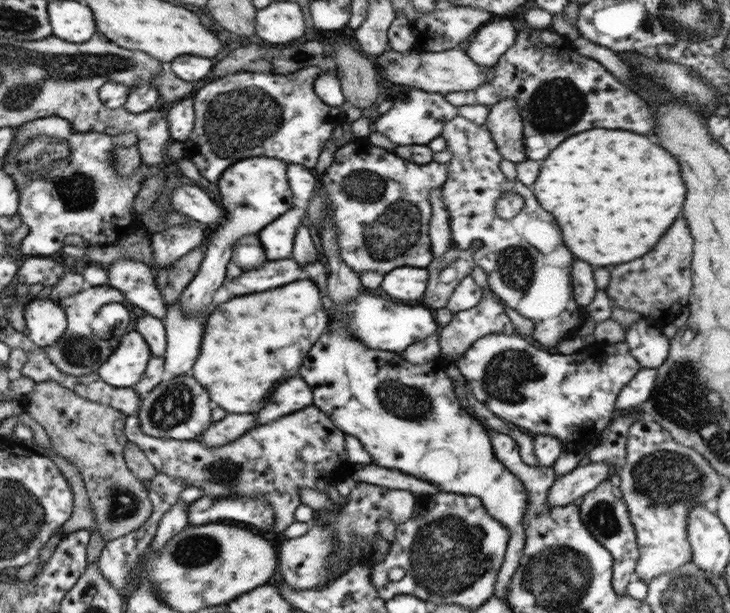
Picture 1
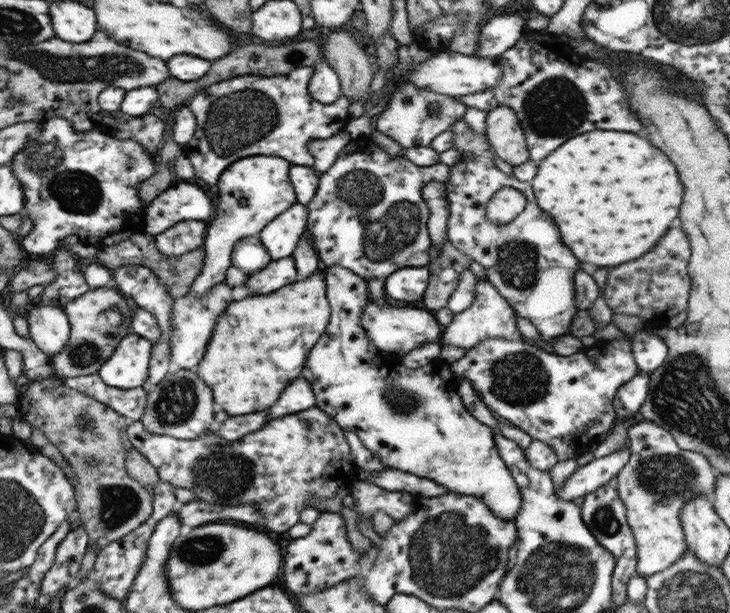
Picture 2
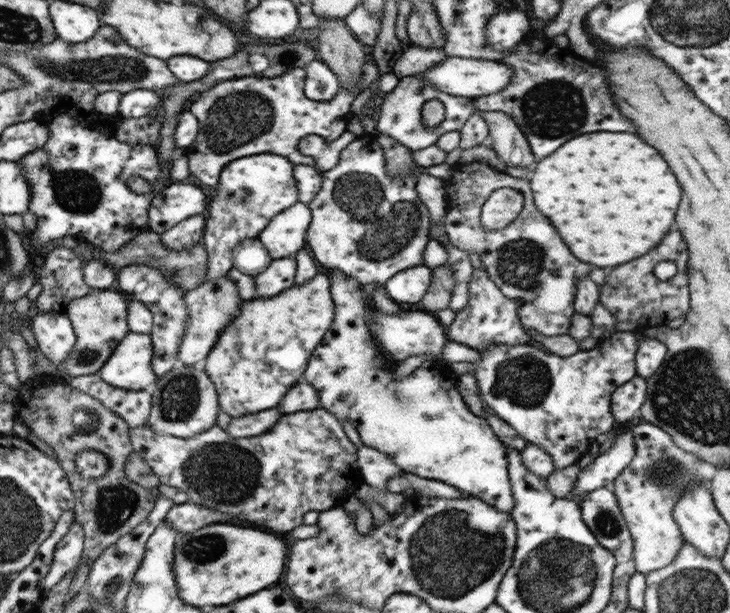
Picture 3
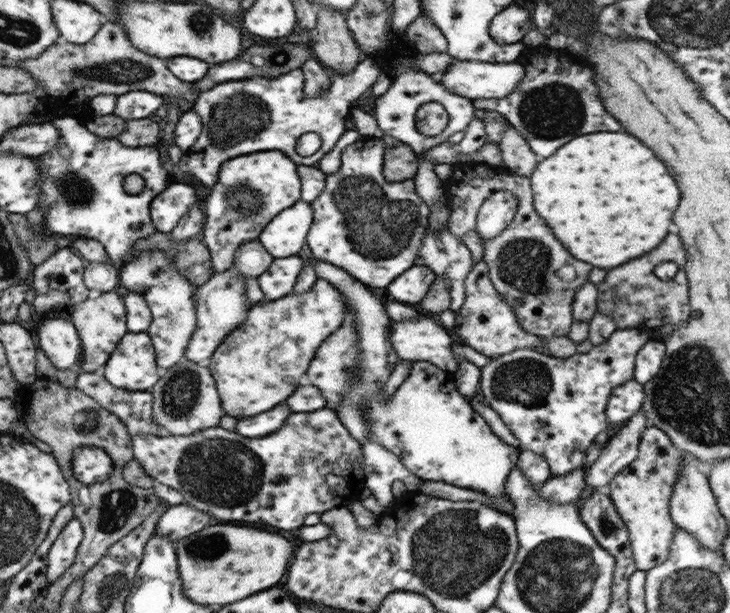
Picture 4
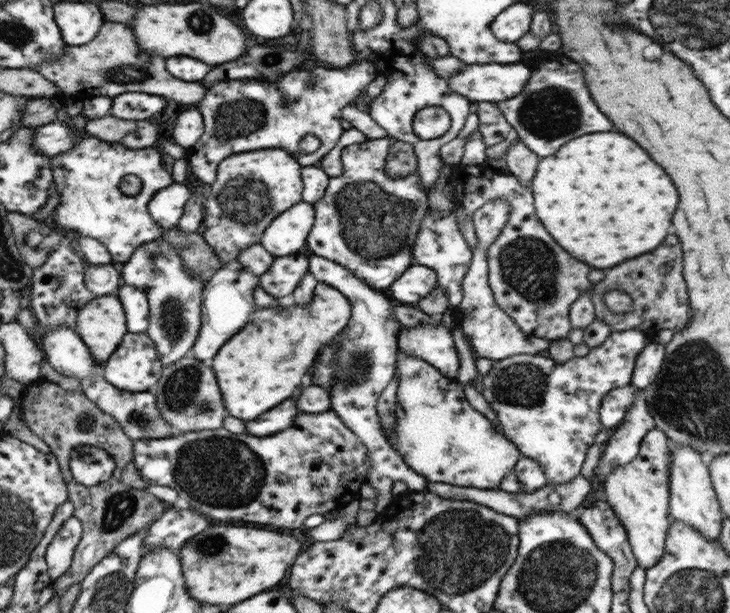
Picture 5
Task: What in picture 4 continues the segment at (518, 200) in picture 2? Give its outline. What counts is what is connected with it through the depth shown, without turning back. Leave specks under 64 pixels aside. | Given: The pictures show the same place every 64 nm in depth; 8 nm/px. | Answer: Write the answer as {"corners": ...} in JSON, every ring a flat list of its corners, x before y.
{"corners":[[499,190,493,192,477,210,475,230,479,238,495,238,499,236,513,220,517,212,517,198,511,192]]}

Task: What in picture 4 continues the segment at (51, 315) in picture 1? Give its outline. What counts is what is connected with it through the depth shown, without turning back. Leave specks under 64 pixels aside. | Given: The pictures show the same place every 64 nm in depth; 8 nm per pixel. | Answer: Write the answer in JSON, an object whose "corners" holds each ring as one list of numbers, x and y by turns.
{"corners":[[45,320,37,328,37,346,59,370,79,372,81,362,81,340,71,322]]}

